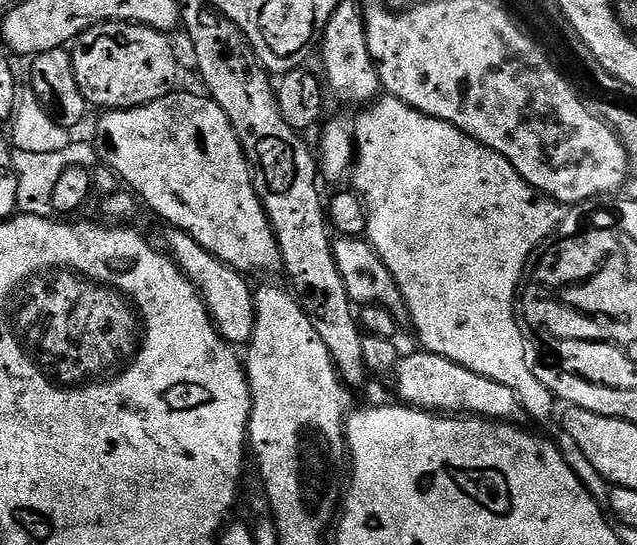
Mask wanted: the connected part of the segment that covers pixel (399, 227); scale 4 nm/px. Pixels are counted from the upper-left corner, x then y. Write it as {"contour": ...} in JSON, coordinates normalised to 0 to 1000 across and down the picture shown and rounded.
{"contour":[[[609,174],[587,183],[578,196],[568,200],[573,202],[562,211],[560,224],[551,229],[551,242],[557,253],[557,294],[551,312],[551,334],[554,332],[556,339],[553,345],[573,376],[571,433],[595,468],[595,475],[608,483],[608,497],[614,497],[633,541],[636,561],[642,565],[642,589],[655,602],[655,618],[661,624],[659,639],[670,648],[695,651],[721,666],[721,673],[733,673],[733,681],[746,681],[746,688],[765,688],[765,695],[777,695],[777,703],[790,703],[790,710],[802,710],[802,717],[808,717],[808,725],[818,736],[819,750],[832,767],[838,765],[843,772],[865,771],[871,730],[863,714],[852,710],[852,703],[843,699],[841,683],[832,677],[830,684],[830,662],[824,657],[826,613],[815,594],[815,576],[808,561],[815,550],[818,506],[824,495],[824,484],[830,481],[830,470],[837,466],[843,450],[851,450],[881,415],[881,404],[887,400],[890,389],[889,378],[867,369],[862,361],[846,358],[843,349],[823,332],[815,314],[808,314],[808,306],[802,306],[802,299],[790,292],[790,284],[771,277],[743,251],[735,251],[708,226],[695,226],[689,218],[664,211],[639,196],[639,189]]]}

